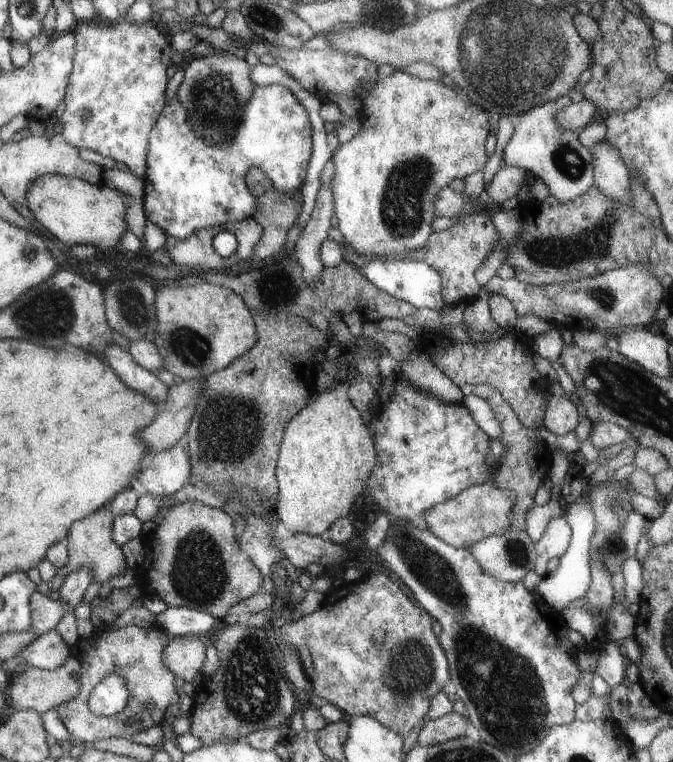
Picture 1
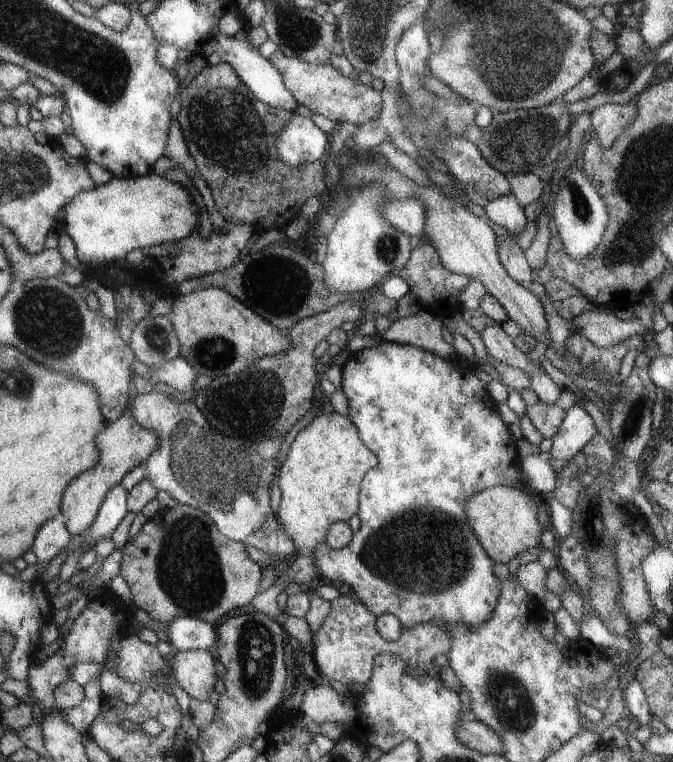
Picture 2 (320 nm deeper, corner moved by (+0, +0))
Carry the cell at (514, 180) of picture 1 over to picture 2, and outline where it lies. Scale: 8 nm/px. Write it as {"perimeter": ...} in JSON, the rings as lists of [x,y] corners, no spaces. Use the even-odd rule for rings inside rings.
{"perimeter":[[[512,193],[500,196],[492,201],[486,201],[483,209],[485,216],[493,224],[505,228],[511,238],[516,238],[517,234],[525,228],[527,220],[523,215],[523,209],[518,205]]]}

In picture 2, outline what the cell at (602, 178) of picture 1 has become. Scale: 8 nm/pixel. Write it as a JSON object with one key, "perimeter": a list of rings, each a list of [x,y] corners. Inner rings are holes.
{"perimeter":[[[635,97],[622,103],[605,103],[589,113],[589,132],[602,148],[607,148],[636,115]]]}

